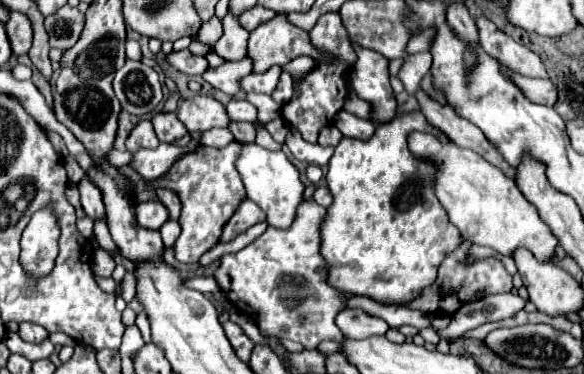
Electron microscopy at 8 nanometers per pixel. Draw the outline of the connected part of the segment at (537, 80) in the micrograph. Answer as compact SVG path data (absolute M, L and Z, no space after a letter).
M501 67L503 73L507 73L507 77L511 77L511 83L513 85L519 85L519 89L523 91L523 95L533 101L533 103L541 103L541 105L553 105L555 99L557 99L557 93L555 93L555 87L549 79L541 79L541 77L523 77L521 73L515 73L513 69L509 67Z

